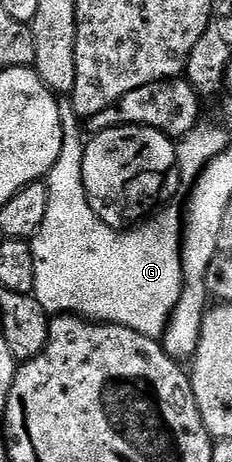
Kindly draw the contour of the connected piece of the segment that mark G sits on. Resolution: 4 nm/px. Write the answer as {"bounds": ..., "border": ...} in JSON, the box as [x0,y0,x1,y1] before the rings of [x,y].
{"bounds":[30,97,183,339],"border":[[[70,97],[59,98],[59,115],[63,125],[61,156],[55,158],[53,168],[45,179],[49,192],[49,208],[45,211],[45,224],[30,239],[33,268],[35,269],[34,295],[47,310],[48,315],[77,314],[93,322],[115,322],[125,328],[133,328],[145,336],[162,339],[171,319],[173,308],[183,291],[181,268],[181,210],[175,204],[167,204],[142,224],[122,232],[106,226],[93,212],[83,183],[84,131],[81,119],[73,112]]]}

